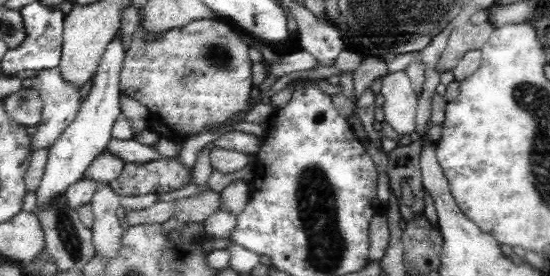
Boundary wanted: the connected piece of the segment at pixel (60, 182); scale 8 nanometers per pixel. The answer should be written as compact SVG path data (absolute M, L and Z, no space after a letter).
M118 32L113 41L105 47L97 71L93 74L91 84L84 93L76 119L61 133L61 136L47 151L48 161L39 187L34 191L36 207L47 205L55 197L66 193L69 185L80 181L87 167L107 148L112 139L113 125L120 115L120 93L118 82L124 61L123 45Z

